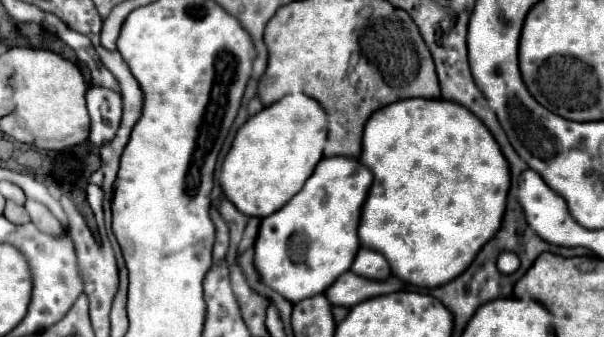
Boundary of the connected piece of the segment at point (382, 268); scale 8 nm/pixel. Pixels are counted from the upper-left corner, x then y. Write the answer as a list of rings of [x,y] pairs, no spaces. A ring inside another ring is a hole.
[[[359,249],[351,271],[359,273],[359,277],[367,277],[373,281],[387,281],[387,277],[391,277],[387,259],[373,249]]]

